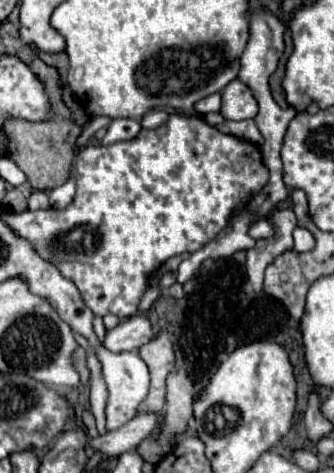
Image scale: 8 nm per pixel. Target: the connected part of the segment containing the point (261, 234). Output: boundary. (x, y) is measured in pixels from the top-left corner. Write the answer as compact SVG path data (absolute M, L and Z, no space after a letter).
M267 216L267 218L259 218L257 222L253 222L253 224L249 226L249 234L251 234L255 240L259 240L259 238L271 238L271 236L275 234L275 226L273 226L273 222L271 222L269 216Z

